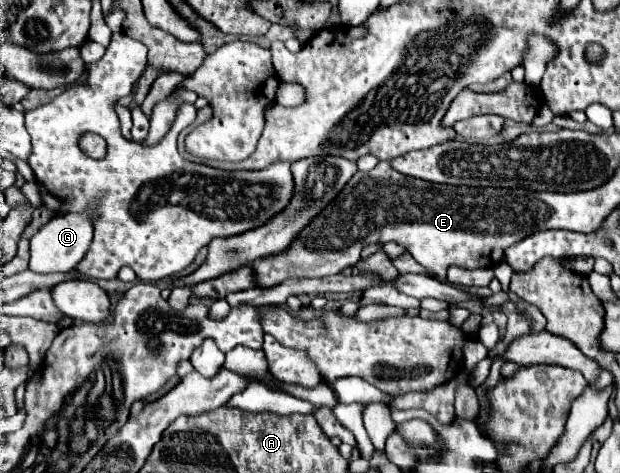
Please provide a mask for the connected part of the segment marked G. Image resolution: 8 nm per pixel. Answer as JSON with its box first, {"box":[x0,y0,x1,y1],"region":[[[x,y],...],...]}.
{"box":[29,211,93,273],"region":[[[93,211],[55,215],[45,225],[41,225],[41,229],[31,237],[29,269],[37,273],[73,271],[85,257],[91,241],[93,241]]]}

